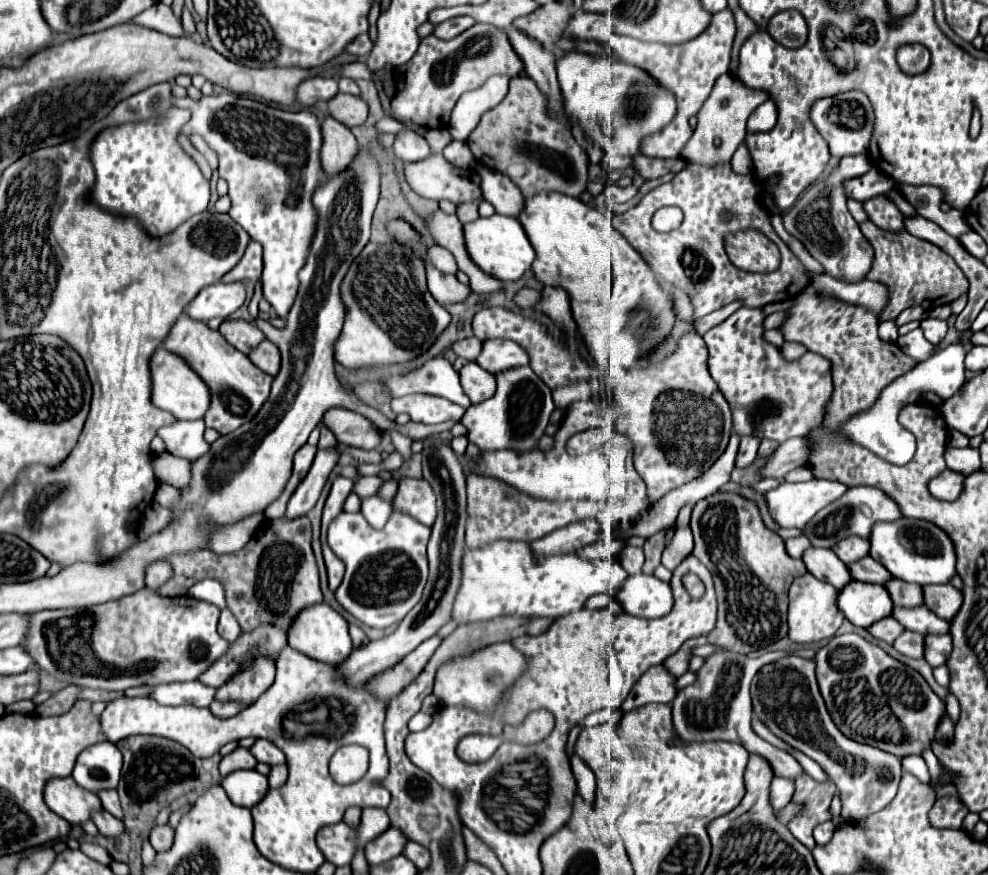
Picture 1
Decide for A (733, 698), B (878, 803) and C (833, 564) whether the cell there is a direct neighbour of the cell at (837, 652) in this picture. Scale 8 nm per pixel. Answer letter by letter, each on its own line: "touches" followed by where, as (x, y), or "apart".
A: apart
B: touches (838, 727)
C: apart

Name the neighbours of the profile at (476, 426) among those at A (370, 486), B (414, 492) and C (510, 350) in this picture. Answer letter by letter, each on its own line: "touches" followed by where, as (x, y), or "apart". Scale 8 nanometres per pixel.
A: apart
B: apart
C: touches (512, 368)

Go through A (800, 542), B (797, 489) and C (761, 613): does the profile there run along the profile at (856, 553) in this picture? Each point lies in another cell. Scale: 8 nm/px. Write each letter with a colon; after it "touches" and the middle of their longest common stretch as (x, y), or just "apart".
A: apart
B: apart
C: apart

